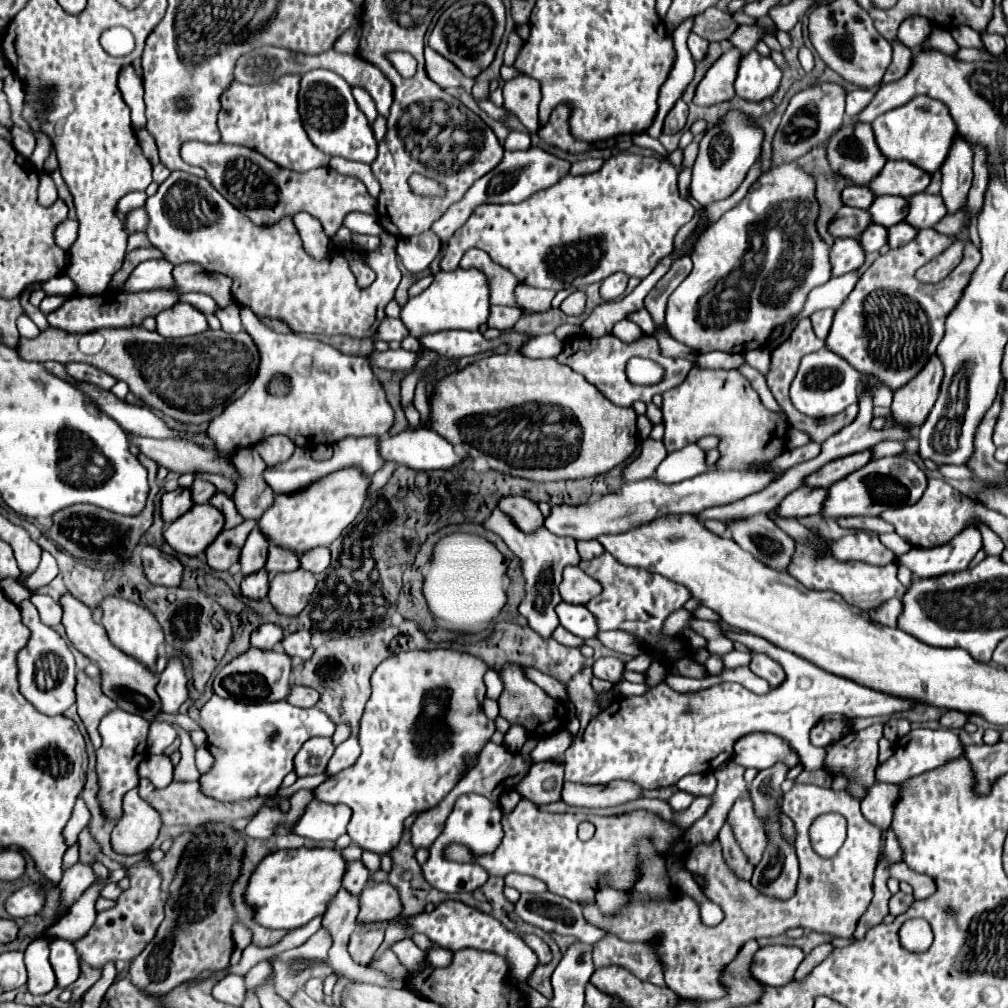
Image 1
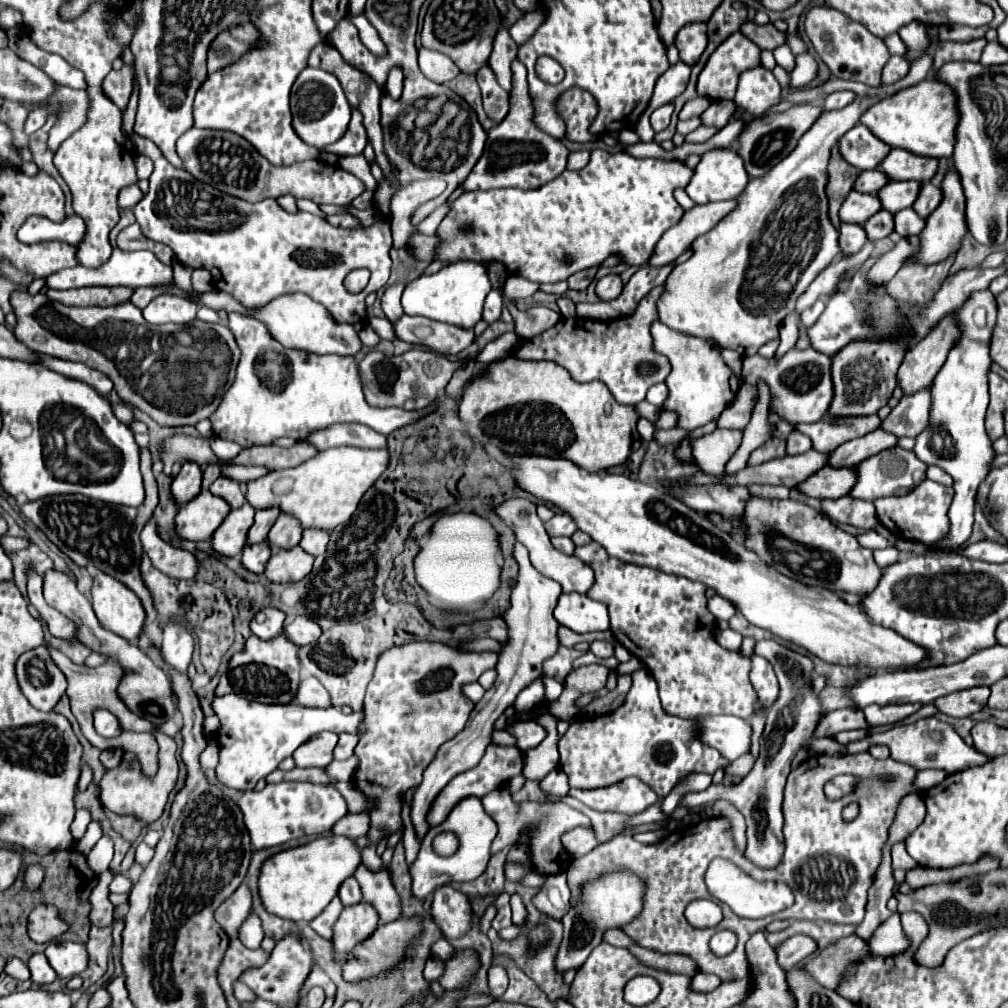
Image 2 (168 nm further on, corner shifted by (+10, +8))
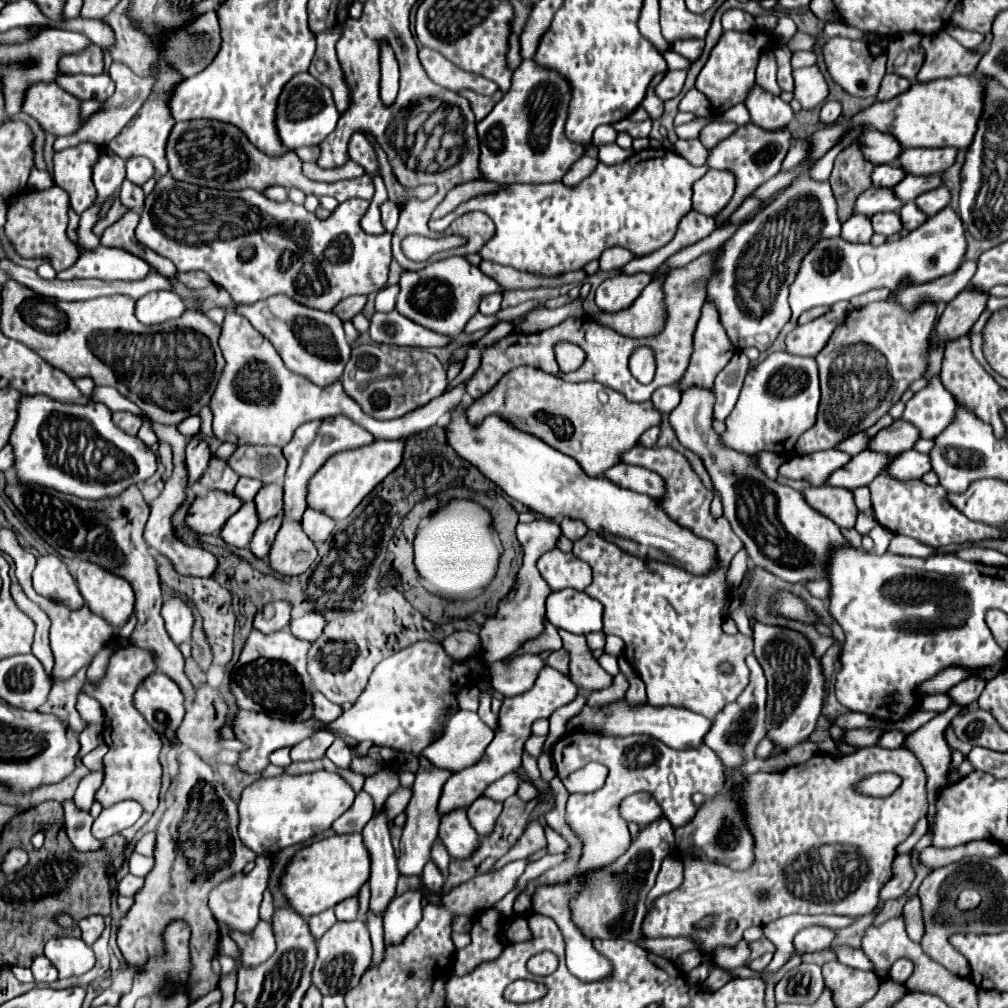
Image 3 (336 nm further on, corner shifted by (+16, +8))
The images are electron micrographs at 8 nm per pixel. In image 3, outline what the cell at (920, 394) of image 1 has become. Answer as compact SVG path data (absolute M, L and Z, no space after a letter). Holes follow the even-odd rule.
M964 289L960 291L940 315L934 327L934 343L946 345L952 337L964 337L970 333L972 325L978 321L982 311L986 309L986 293Z

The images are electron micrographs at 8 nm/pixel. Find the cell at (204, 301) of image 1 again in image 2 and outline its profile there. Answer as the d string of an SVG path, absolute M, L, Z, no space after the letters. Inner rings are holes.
M114 249L110 259L106 263L102 263L96 269L90 267L74 267L74 269L62 269L62 273L54 273L48 275L48 287L50 289L74 289L74 287L82 287L82 285L124 285L124 287L146 287L146 285L168 285L172 283L172 267L162 265L154 253L150 251L122 251L122 249Z

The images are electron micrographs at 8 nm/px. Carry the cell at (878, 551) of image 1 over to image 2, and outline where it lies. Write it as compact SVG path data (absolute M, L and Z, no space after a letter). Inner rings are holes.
M866 531L864 535L858 537L858 543L862 547L868 547L868 549L886 549L886 547L890 547L890 541L886 537L882 537L880 533L876 533L876 531Z

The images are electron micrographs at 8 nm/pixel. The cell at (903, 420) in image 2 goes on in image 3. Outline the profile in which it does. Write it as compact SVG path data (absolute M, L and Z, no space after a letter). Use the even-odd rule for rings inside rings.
M930 375L926 379L928 385L914 393L914 397L906 403L902 419L912 423L920 431L920 437L932 439L944 431L948 423L952 423L956 401L948 389L944 389L940 375Z

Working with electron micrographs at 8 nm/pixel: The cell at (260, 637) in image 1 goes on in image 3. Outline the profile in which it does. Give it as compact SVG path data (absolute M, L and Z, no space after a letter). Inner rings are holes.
M286 601L268 603L260 613L256 613L254 629L258 629L260 633L274 633L274 631L288 627L290 609L292 609L292 605Z

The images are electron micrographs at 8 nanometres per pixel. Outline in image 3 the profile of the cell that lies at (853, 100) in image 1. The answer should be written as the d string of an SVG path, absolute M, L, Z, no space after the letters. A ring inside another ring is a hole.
M826 101L824 105L822 105L822 113L820 113L820 119L824 121L824 123L834 123L836 119L838 119L838 115L840 115L840 103L838 101Z

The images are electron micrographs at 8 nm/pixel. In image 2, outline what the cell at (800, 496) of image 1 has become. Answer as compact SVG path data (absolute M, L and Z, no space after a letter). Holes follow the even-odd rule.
M826 467L814 473L810 481L798 485L798 489L808 497L838 499L852 491L852 487L856 485L856 477L856 467Z

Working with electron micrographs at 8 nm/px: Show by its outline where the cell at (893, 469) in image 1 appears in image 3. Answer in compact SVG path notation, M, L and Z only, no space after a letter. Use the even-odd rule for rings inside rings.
M910 449L908 453L896 455L896 461L892 461L886 473L898 481L912 481L912 479L920 479L928 471L930 471L928 455Z

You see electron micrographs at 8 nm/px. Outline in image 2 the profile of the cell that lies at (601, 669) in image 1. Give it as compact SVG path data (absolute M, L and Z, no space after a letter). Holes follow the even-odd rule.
M592 641L590 643L590 651L596 655L596 657L612 657L614 655L614 645L610 641Z

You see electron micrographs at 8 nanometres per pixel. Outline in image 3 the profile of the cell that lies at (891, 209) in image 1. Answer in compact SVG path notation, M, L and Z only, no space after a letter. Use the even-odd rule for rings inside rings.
M906 175L898 185L892 187L892 191L896 193L896 197L900 197L900 201L910 203L914 201L918 195L922 195L924 191L936 189L940 187L940 175L928 175L928 177L916 177L916 175Z

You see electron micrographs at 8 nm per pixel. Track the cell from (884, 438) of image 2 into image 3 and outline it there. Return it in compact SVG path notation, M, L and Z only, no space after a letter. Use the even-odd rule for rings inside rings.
M896 419L888 429L882 429L880 433L876 433L876 437L872 437L872 441L868 443L870 451L876 453L892 453L892 455L900 455L908 449L912 449L914 441L918 439L918 429L902 419Z

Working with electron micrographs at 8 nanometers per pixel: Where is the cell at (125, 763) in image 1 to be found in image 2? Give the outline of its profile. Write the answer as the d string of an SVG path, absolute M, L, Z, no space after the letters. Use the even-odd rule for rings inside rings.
M96 709L94 711L94 729L102 737L118 737L122 733L118 719L108 709Z

